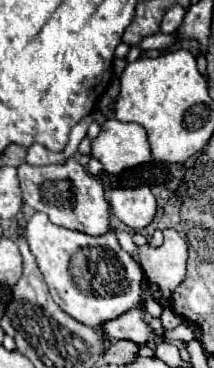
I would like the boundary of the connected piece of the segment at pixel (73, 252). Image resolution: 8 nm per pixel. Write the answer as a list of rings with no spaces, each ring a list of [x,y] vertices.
[[[34,212],[26,222],[26,238],[32,254],[36,256],[38,268],[46,278],[52,300],[78,322],[98,330],[102,322],[118,318],[140,302],[142,268],[120,248],[112,230],[102,236],[90,236],[56,226],[46,214]]]

